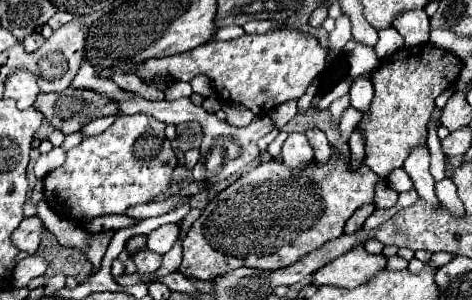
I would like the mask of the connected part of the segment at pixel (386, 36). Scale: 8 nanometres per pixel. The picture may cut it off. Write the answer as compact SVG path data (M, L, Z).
M383 29L383 31L379 31L379 41L375 45L375 53L383 61L383 57L391 57L391 53L395 49L401 49L403 45L405 45L405 41L401 39L401 35L395 29Z

